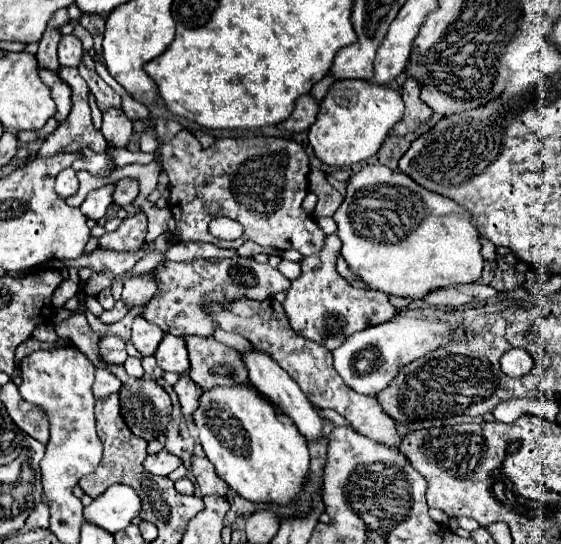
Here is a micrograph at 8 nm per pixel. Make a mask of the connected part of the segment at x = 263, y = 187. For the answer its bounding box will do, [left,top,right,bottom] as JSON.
[162,130,326,256]

